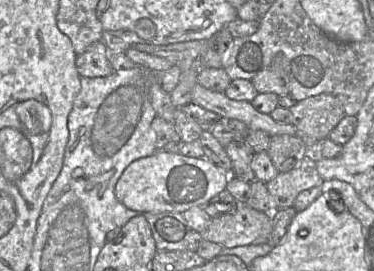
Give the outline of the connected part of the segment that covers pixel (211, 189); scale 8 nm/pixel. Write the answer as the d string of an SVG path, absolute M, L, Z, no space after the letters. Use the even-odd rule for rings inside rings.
M157 150L153 155L132 162L120 176L115 196L130 210L142 213L178 212L201 207L224 191L230 172L218 168L205 158L186 157L181 154Z

